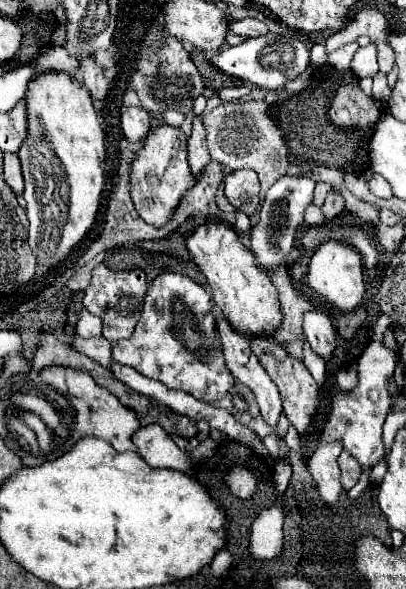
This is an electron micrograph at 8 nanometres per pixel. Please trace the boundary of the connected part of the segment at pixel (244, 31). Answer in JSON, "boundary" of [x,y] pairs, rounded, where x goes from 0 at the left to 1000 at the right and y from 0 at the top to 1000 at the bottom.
{"boundary":[[[594,32],[594,36],[574,36],[569,42],[569,56],[574,59],[608,59],[608,63],[638,63],[638,59],[658,59],[663,46],[638,36],[638,32]]]}

